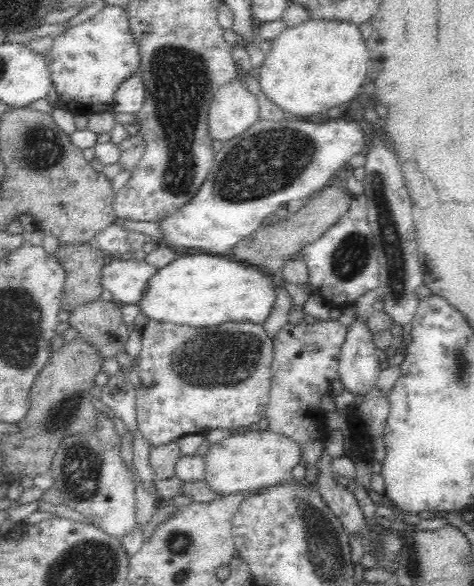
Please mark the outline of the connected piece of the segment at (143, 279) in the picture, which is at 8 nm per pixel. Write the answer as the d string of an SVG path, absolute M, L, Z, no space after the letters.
M108 260L101 269L101 288L112 294L113 301L135 304L141 300L147 280L155 272L157 268L145 260Z

